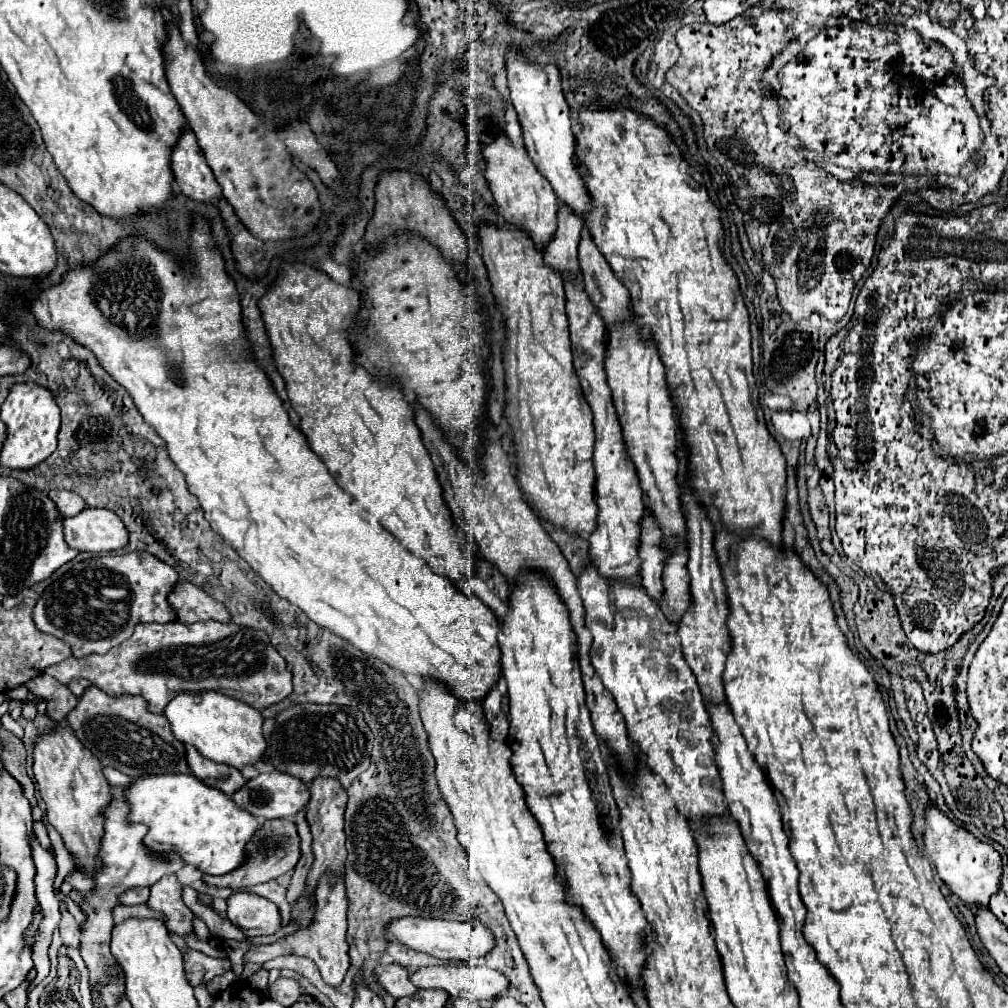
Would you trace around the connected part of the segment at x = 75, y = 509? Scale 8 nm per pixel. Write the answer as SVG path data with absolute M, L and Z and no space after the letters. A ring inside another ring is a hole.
M68 489L50 491L50 499L56 503L58 511L66 517L74 517L76 513L80 513L86 507L84 499L80 499L74 491L68 491Z

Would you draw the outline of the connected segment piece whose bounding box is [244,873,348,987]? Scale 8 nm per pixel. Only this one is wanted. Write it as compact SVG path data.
M322 875L318 889L316 889L316 911L314 911L314 919L310 923L310 927L306 929L298 929L294 935L272 943L272 945L254 945L248 949L248 953L244 955L244 961L252 961L252 963L266 963L270 959L276 959L280 955L300 955L300 957L308 957L312 959L320 973L322 979L332 985L338 987L346 975L348 969L348 943L346 943L346 911L348 911L348 899L346 899L346 887L344 887L344 877L338 875Z

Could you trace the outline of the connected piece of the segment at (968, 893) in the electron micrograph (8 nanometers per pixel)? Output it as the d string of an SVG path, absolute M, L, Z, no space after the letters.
M930 801L932 807L926 809L926 827L924 827L924 847L926 847L926 855L934 861L936 865L936 873L938 877L948 885L948 889L960 897L960 901L964 901L968 907L988 907L988 901L992 895L998 893L1000 889L1000 875L1002 875L1002 861L1000 861L1000 853L988 845L978 841L976 837L972 837L966 829L954 825L936 805L934 801Z

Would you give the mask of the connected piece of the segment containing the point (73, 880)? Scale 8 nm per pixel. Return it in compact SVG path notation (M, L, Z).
M78 870L72 871L65 881L70 883L74 889L77 889L83 893L90 893L94 890L94 881L91 878L87 878Z

